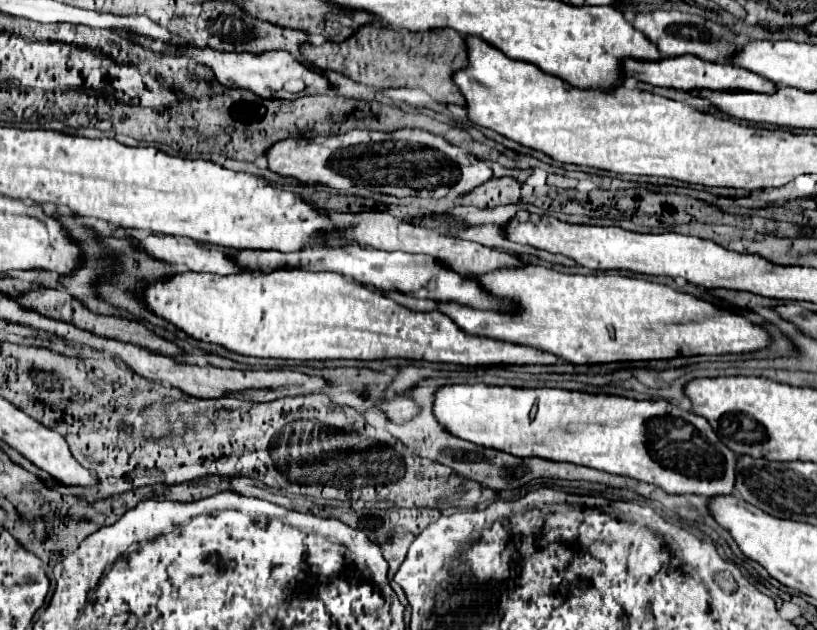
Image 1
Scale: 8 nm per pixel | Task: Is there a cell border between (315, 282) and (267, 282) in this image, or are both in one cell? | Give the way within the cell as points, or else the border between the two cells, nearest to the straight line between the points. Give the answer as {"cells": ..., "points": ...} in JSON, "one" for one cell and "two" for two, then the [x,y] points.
{"cells":"one","points":[[291,289]]}

